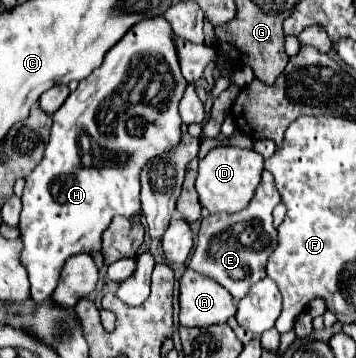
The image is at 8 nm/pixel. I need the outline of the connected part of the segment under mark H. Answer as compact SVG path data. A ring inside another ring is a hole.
M155 16L153 20L141 20L141 24L135 24L133 28L129 28L129 32L107 52L101 68L97 68L97 72L93 72L87 80L83 80L79 84L79 88L75 92L69 94L69 98L65 100L65 104L53 114L53 126L51 126L51 138L49 144L45 148L45 156L41 160L41 164L25 178L25 190L23 190L23 210L21 210L21 222L19 222L19 230L21 230L21 240L23 240L23 252L21 252L21 264L25 266L27 274L29 274L29 282L31 282L31 298L35 302L43 302L45 298L49 298L57 286L59 280L59 272L65 264L65 260L73 254L79 252L93 252L93 250L101 250L101 234L103 230L109 226L109 222L115 216L133 216L139 208L139 174L141 168L145 168L147 162L151 162L153 158L161 158L165 152L169 152L169 148L177 148L177 140L179 140L179 128L181 128L181 120L179 120L179 96L183 96L187 88L187 80L181 76L181 68L179 68L179 60L177 60L177 46L175 46L175 34L169 28L169 22L163 16ZM133 72L137 74L139 80L139 98L127 98L127 102L123 102L121 106L111 106L111 98L115 94L121 94L121 90L129 84L129 80L133 78Z

